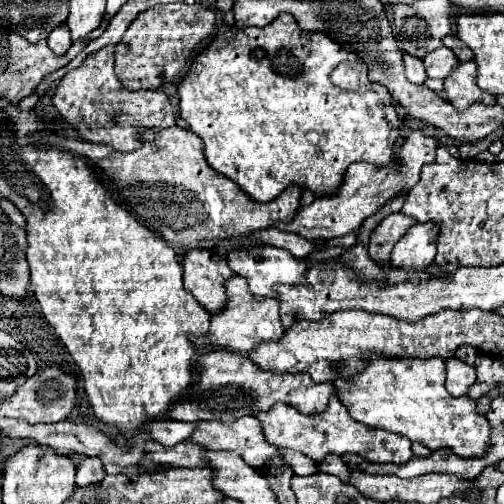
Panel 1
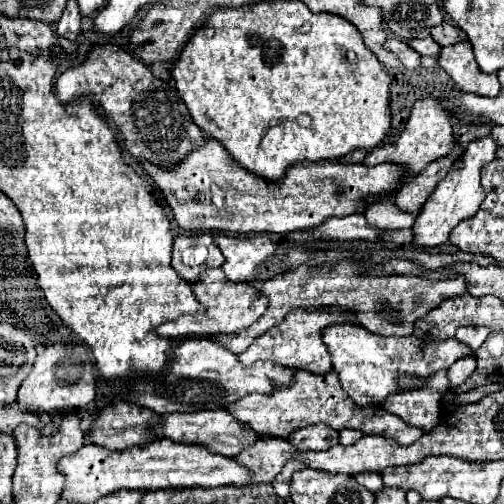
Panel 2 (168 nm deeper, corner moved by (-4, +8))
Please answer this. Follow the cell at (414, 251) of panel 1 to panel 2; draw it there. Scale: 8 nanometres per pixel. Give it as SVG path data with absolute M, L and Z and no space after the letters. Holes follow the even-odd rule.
M484 136L484 138L478 138L478 140L468 144L468 148L462 154L462 166L450 168L446 178L438 182L436 190L432 192L428 202L422 206L418 222L414 224L414 232L416 232L414 242L416 244L438 246L438 244L448 240L452 228L458 222L474 216L474 212L480 208L482 200L486 198L486 194L482 192L482 184L480 184L480 170L482 170L482 166L486 166L488 162L492 162L496 158L498 148L500 146L494 142L492 136Z

